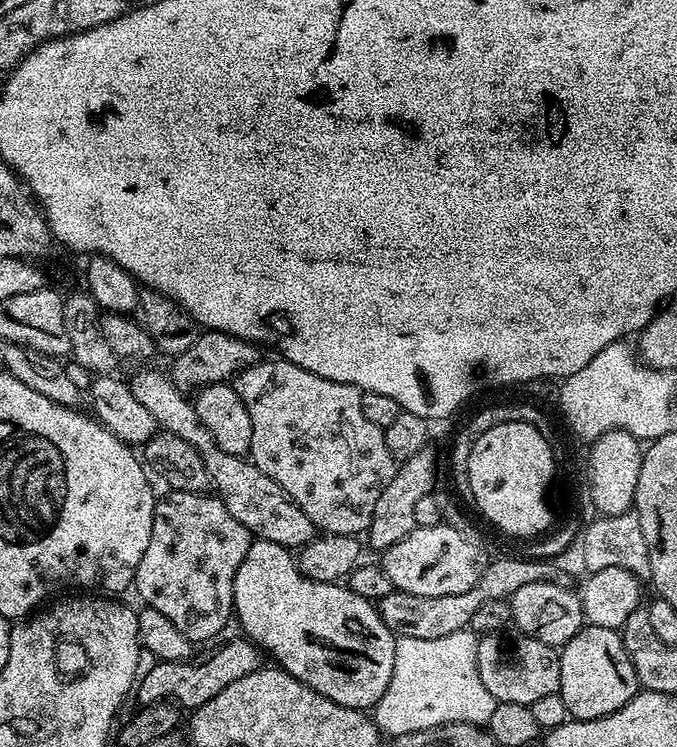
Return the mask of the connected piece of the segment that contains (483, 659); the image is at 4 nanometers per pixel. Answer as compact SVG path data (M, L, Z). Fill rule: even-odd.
M484 634L476 645L476 661L478 674L482 678L482 686L490 690L497 702L518 702L531 706L545 694L560 691L560 653L546 642L538 642L538 638L511 634Z

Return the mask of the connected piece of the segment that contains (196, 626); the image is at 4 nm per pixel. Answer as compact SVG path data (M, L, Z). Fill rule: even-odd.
M175 490L167 494L169 496L161 495L156 501L150 543L146 546L146 554L142 554L142 562L138 562L134 592L144 599L147 607L166 614L166 618L170 618L170 622L174 622L174 626L178 626L178 630L182 630L189 640L208 640L227 626L228 619L233 619L235 575L254 537L246 530L246 526L242 526L242 522L238 522L238 518L234 518L234 514L230 514L230 510L226 510L215 494Z

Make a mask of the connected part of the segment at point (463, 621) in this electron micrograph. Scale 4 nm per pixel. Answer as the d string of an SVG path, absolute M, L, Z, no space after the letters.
M504 556L501 560L485 563L484 572L478 582L466 594L446 594L438 598L426 598L418 594L392 591L378 601L381 620L397 637L446 638L446 634L465 631L471 625L474 614L488 600L508 600L518 586L530 586L530 582L550 582L563 588L569 587L568 576L552 564L540 560L511 560Z

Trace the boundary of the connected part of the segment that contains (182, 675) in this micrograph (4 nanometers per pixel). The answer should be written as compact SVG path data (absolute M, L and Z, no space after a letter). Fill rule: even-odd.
M240 638L240 640L226 641L221 648L214 649L209 656L204 656L201 660L196 660L197 658L157 659L156 665L148 673L145 671L139 677L134 696L140 699L141 705L156 705L161 701L173 701L181 709L195 710L206 702L210 702L210 698L214 698L214 694L218 694L218 690L226 690L226 686L230 686L230 682L238 682L238 678L257 672L262 666L260 656L262 657L261 649L252 640Z

